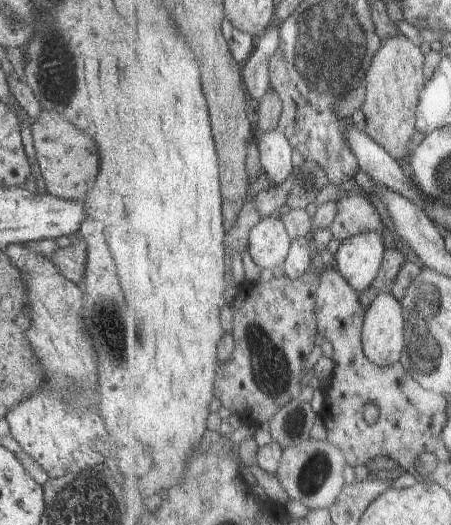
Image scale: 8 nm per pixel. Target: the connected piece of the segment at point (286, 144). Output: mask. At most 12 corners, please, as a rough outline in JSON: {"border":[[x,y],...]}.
{"border":[[279,128],[259,136],[267,180],[288,182],[297,148]]}

